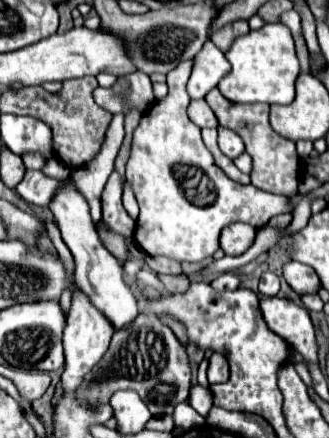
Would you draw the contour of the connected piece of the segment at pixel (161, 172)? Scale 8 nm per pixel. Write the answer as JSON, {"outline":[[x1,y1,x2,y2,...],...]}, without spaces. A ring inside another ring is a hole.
{"outline":[[181,62,175,70,167,74,167,86,169,94,163,100,153,102,153,106,143,114,135,134,133,134,133,146,131,156,127,162,127,182,135,194,135,200,139,202,141,214,137,220,137,228,133,234,133,240,143,248,149,256,167,256,177,262,201,262,205,258,211,258,219,250,219,232,233,222,245,222,255,228,261,228,269,222,269,218,291,212,293,204,287,196,263,192,261,188,255,188,253,184,239,184,233,182,213,160,211,152,205,148,201,140,199,126,191,124,187,116,189,106,189,94,185,90,189,74,191,74,193,62]]}

